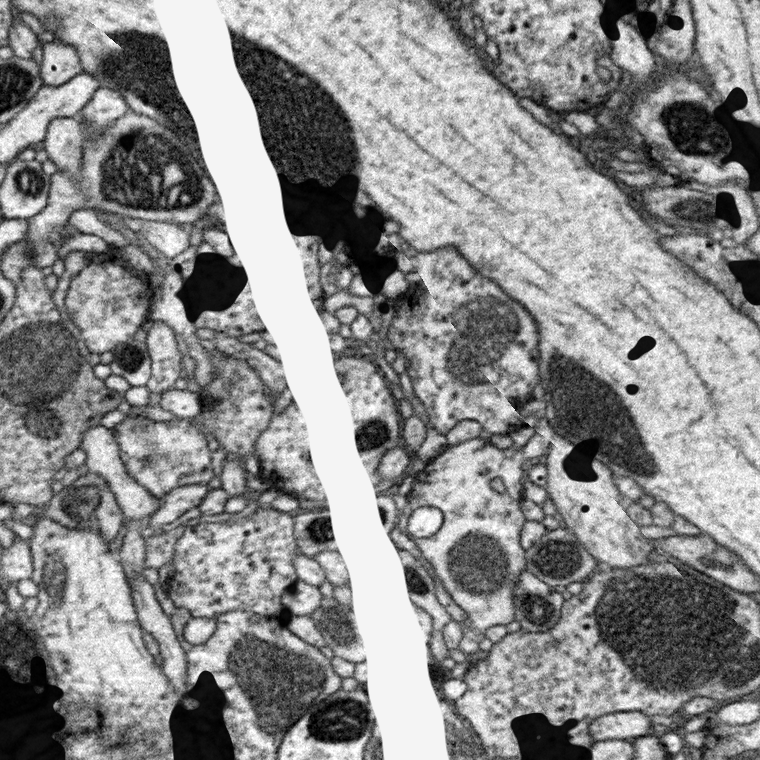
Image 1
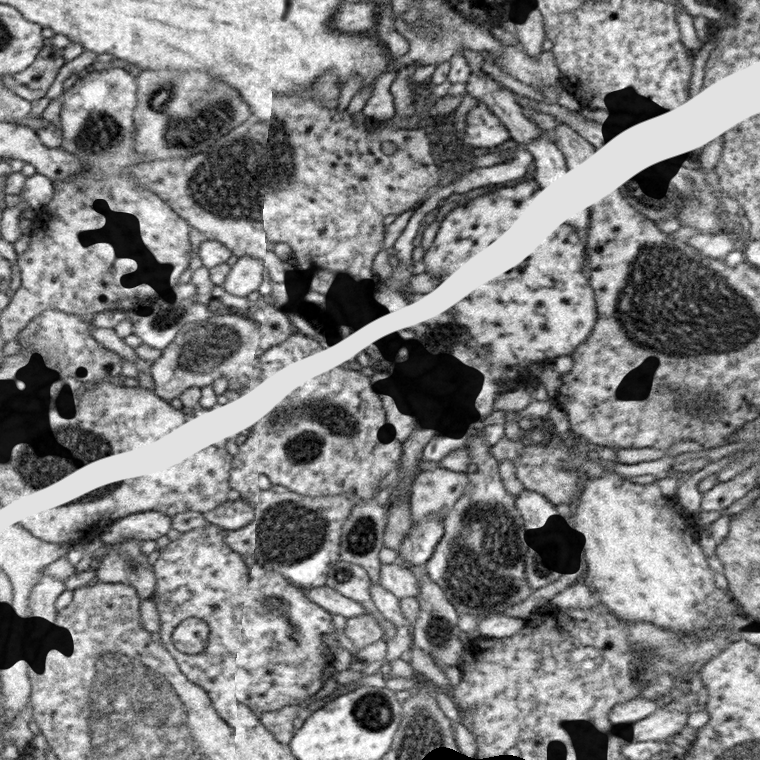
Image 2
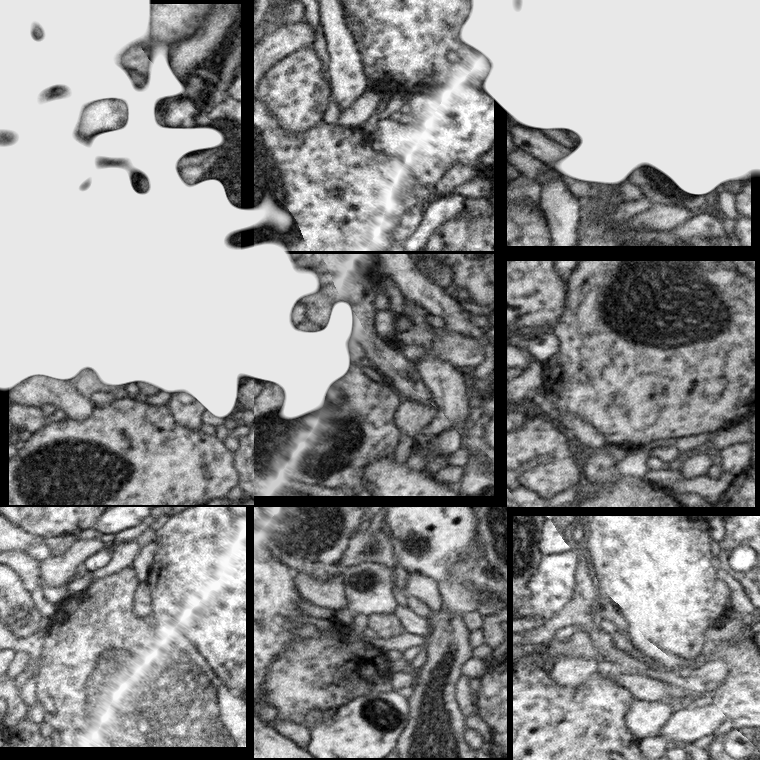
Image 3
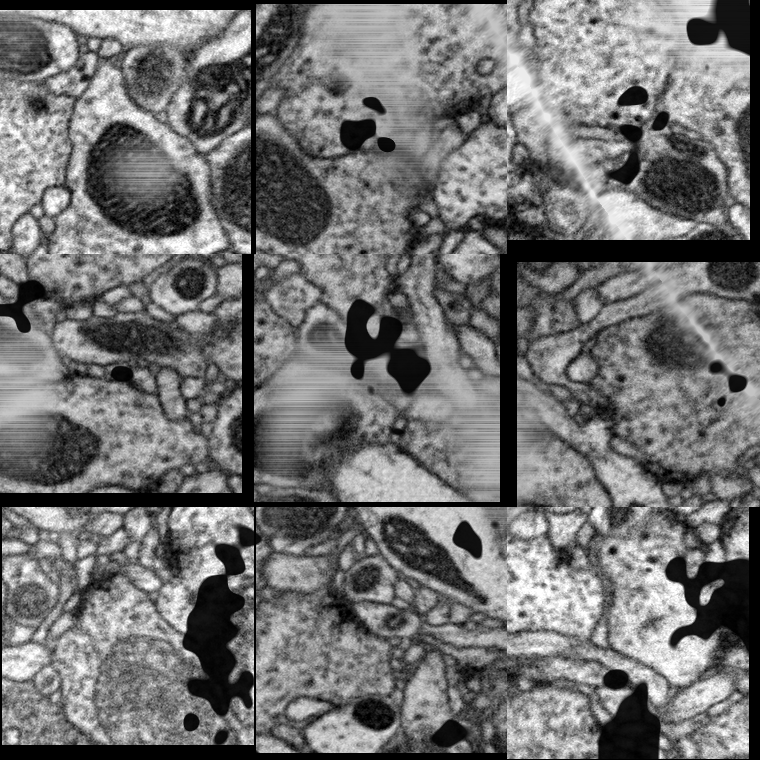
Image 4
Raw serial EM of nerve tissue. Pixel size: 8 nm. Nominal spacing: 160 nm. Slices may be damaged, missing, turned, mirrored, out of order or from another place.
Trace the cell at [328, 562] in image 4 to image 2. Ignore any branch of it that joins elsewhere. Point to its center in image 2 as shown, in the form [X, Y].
[329, 600]

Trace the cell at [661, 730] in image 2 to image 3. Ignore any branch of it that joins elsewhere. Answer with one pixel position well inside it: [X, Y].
[688, 724]

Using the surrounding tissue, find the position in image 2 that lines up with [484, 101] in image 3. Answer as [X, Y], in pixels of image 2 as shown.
[494, 96]

